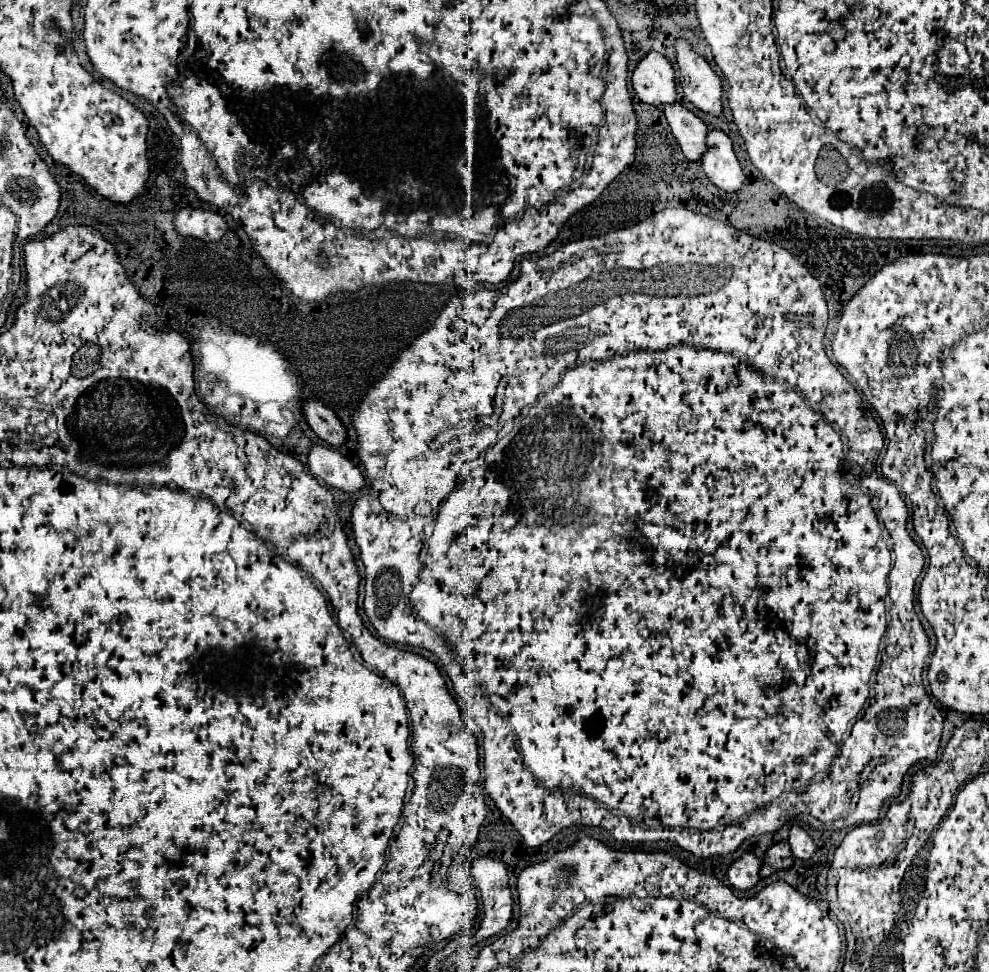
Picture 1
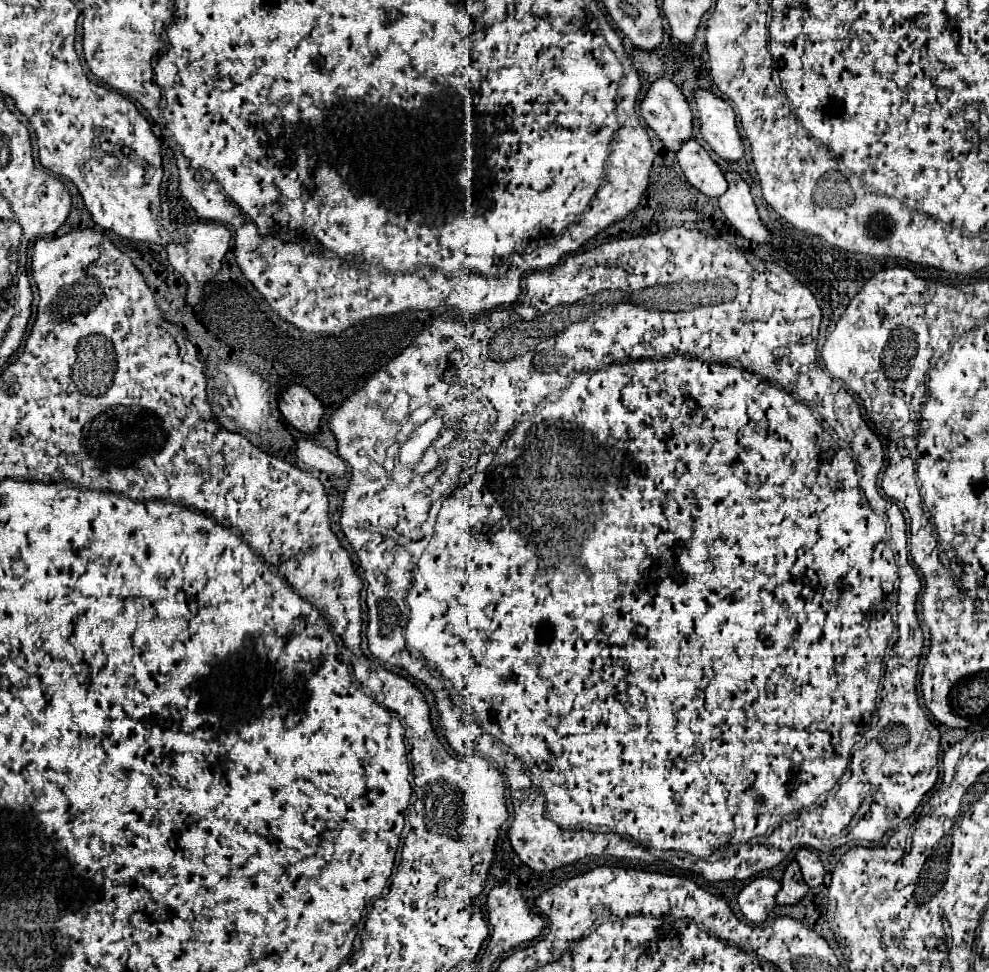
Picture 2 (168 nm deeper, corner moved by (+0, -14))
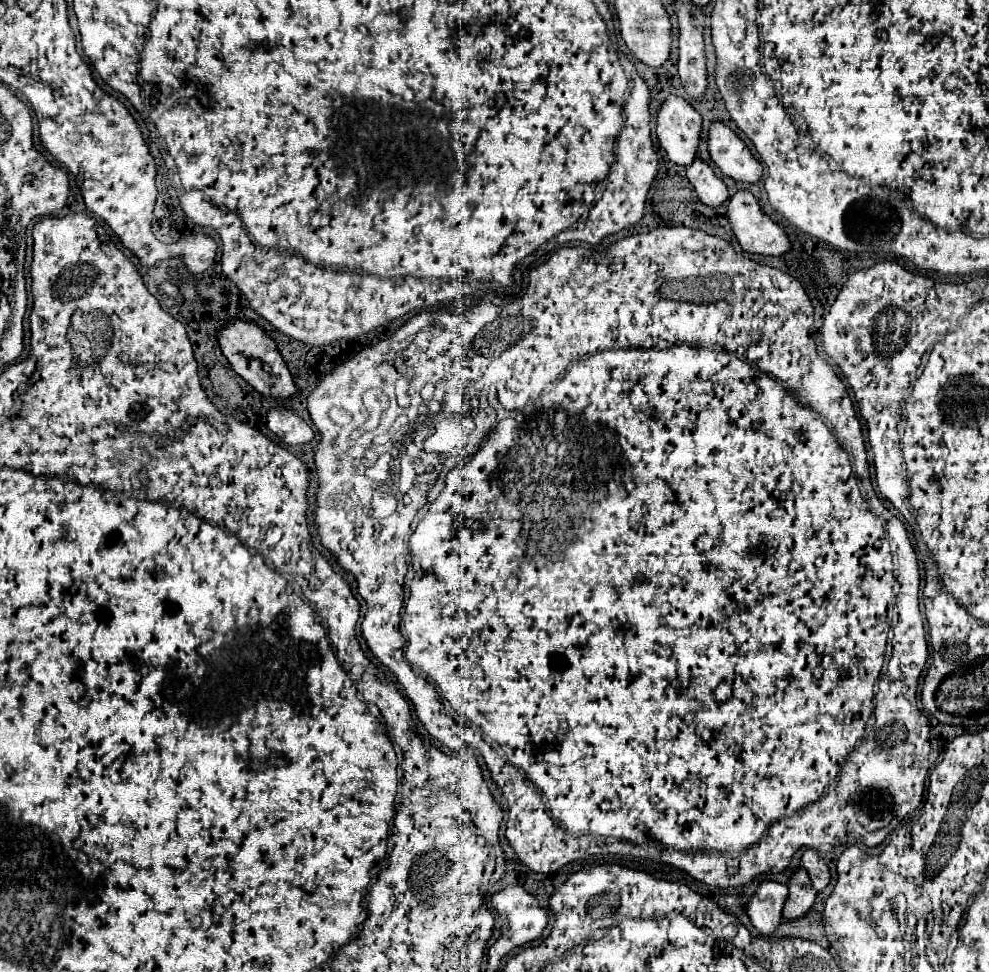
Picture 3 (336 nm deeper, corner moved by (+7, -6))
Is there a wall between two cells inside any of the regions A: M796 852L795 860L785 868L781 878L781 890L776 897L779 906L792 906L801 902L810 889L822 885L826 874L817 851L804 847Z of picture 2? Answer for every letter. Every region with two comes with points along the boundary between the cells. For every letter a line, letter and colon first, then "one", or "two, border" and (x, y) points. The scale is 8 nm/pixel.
A: two, border (795, 859), (805, 883), (810, 888)

